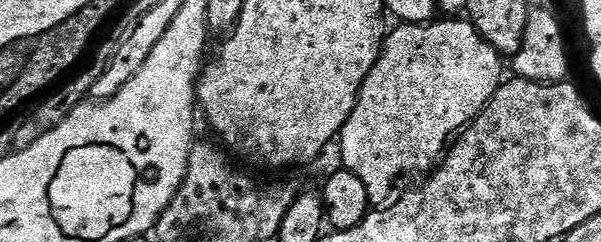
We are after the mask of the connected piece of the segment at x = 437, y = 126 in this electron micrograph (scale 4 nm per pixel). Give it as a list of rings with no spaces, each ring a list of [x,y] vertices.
[[[436,20],[433,22],[425,22],[421,26],[399,24],[394,28],[396,30],[393,31],[392,34],[390,31],[390,33],[384,37],[383,47],[379,53],[377,64],[373,64],[373,68],[369,72],[369,76],[357,96],[357,104],[353,108],[349,120],[343,125],[343,130],[339,133],[337,139],[339,154],[343,157],[343,162],[341,162],[342,169],[353,172],[361,180],[361,184],[365,184],[365,192],[369,192],[369,200],[371,201],[372,207],[375,208],[382,207],[384,203],[392,197],[391,189],[394,188],[395,181],[397,181],[402,174],[415,174],[418,170],[430,172],[434,170],[436,166],[440,165],[441,159],[444,157],[445,151],[448,149],[452,139],[470,126],[478,114],[490,104],[491,98],[499,91],[499,87],[502,86],[505,81],[505,75],[503,75],[504,59],[482,38],[470,20]]]

